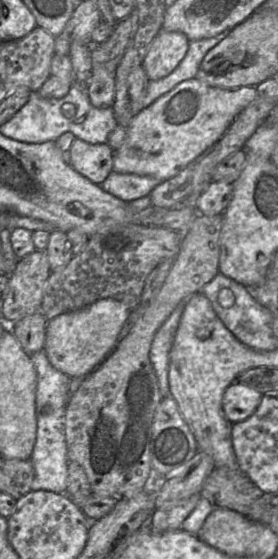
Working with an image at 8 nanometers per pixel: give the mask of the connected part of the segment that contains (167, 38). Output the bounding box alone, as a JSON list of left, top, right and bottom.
[142,30,189,80]

